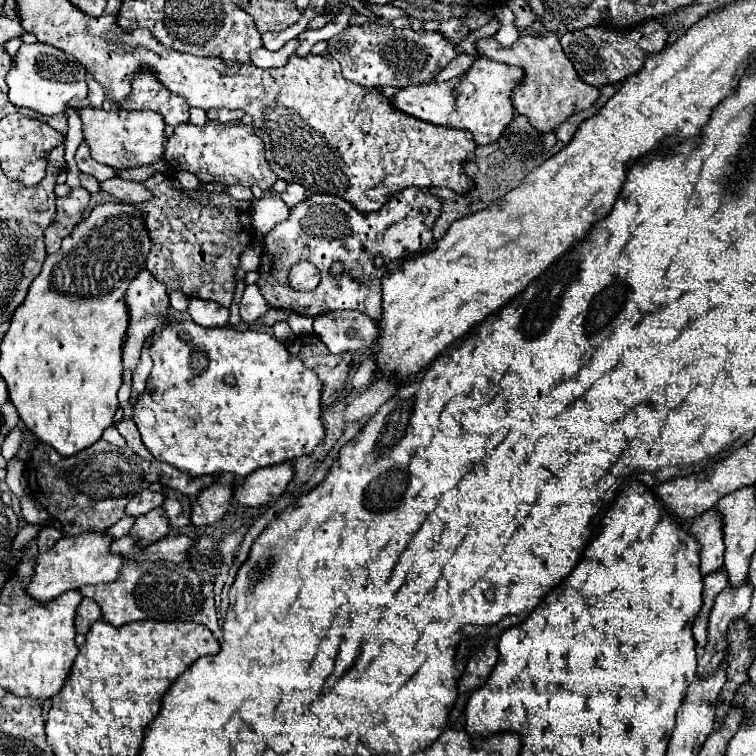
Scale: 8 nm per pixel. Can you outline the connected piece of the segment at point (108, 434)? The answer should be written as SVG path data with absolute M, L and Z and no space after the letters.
M109 427L106 429L102 435L102 439L116 445L119 448L126 447L125 439L119 434L116 427Z

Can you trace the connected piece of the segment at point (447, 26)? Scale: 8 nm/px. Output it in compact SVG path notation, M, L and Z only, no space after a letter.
M453 16L453 18L449 18L449 20L445 20L445 22L439 24L439 32L441 32L445 38L449 38L449 40L459 42L463 36L467 36L469 28L465 26L465 20L463 20L463 18Z

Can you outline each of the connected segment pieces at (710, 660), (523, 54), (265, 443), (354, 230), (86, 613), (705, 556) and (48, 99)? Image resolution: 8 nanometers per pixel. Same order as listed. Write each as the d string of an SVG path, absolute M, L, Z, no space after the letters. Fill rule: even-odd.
M749 582L741 584L741 588L727 586L717 596L709 616L709 634L707 634L705 654L699 658L699 666L697 666L699 676L711 674L723 660L729 624L749 610L751 596L753 596L753 586Z
M555 34L549 36L519 36L519 40L513 46L501 46L493 36L491 38L481 38L475 42L477 54L479 56L487 56L491 60L499 60L505 64L515 64L519 68L523 68L523 78L519 82L519 86L515 86L513 90L513 106L519 114L527 116L529 122L541 130L555 130L567 116L571 116L577 110L585 110L589 108L597 96L599 90L581 82L573 64L569 62L569 58L563 54L559 38Z
M193 320L187 322L177 322L177 324L167 324L163 330L159 330L153 336L149 354L153 358L153 370L147 380L145 392L137 398L135 402L135 412L133 420L137 424L137 430L143 438L143 444L149 448L149 452L161 460L167 462L175 468L181 468L181 472L189 472L191 476L203 476L203 474L219 474L219 472L231 472L235 476L249 476L257 468L263 466L273 466L285 460L295 460L299 456L311 454L315 446L323 440L323 422L321 422L321 392L323 384L319 382L319 376L307 368L297 356L287 354L287 348L277 342L273 336L265 332L253 332L253 330L233 330L233 328L201 328L199 324L193 324Z
M415 186L397 192L379 212L373 212L373 214L357 212L357 208L353 208L353 204L349 204L347 200L341 200L341 198L329 196L329 194L315 194L311 198L305 198L291 210L291 216L285 222L277 224L277 228L273 228L273 232L269 232L265 236L265 250L261 254L261 268L259 268L261 280L257 284L261 286L265 300L273 308L283 308L283 310L291 310L291 312L297 312L303 316L313 316L313 318L319 314L325 314L325 312L353 308L353 310L361 310L361 312L369 314L373 320L381 320L381 276L385 274L387 264L397 262L407 256L413 256L413 254L419 254L433 244L433 240L435 240L433 226L441 214L441 206L443 206L443 202L437 196L427 194L425 190L415 188ZM377 256L381 256L385 260L383 268L375 268L373 260ZM335 260L343 262L345 280L331 280L329 266ZM299 262L311 262L321 272L321 282L311 292L297 292L289 284L289 270L293 264L299 264Z
M83 598L83 602L77 608L77 616L75 616L75 628L81 634L87 634L91 624L101 620L101 608L97 608L97 604L93 604L93 600Z
M717 508L705 512L705 516L697 516L697 520L689 524L689 530L701 544L701 574L705 576L713 568L721 568L725 542L721 540L721 522L717 516Z
M41 42L23 44L19 48L19 54L13 58L11 70L7 74L7 86L9 86L11 104L31 108L45 116L65 112L67 104L73 98L79 98L79 100L87 98L85 68L73 56L69 56L49 44L41 44Z

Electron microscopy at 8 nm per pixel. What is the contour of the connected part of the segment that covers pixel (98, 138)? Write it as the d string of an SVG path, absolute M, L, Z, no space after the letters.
M81 108L79 116L83 120L83 138L89 144L91 156L113 168L137 168L161 160L167 142L165 120L157 112L149 110L123 110L123 108Z

